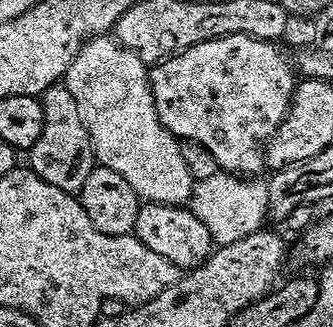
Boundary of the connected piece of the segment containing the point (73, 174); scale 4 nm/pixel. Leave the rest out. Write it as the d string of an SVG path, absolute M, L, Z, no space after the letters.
M65 85L48 89L41 102L45 109L45 129L41 133L41 141L37 141L37 145L29 152L29 167L49 185L75 195L82 192L85 181L89 181L97 166L95 147L91 144L87 123L83 120L77 101Z

